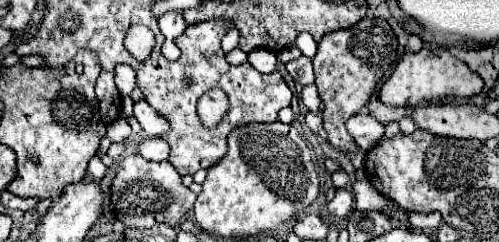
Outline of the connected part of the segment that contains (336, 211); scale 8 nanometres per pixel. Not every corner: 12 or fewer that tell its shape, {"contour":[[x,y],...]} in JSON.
{"contour":[[336,190],[328,202],[334,216],[346,216],[352,208],[352,194]]}

